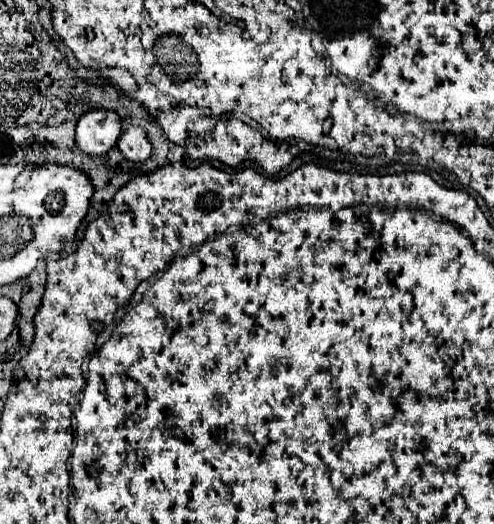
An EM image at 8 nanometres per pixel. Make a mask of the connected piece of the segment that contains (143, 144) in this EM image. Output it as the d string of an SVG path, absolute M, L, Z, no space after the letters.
M131 126L125 134L121 134L117 146L123 158L133 164L141 164L151 156L151 144L139 126Z

